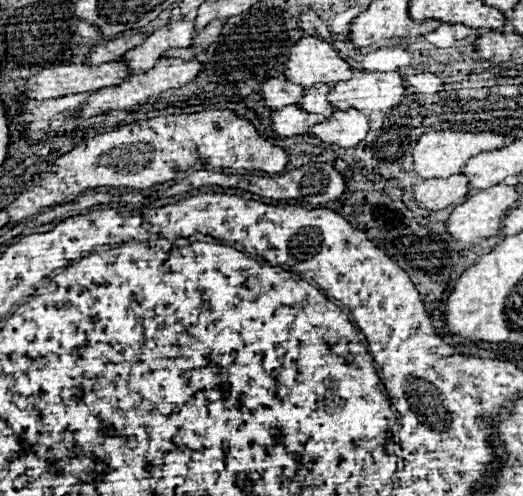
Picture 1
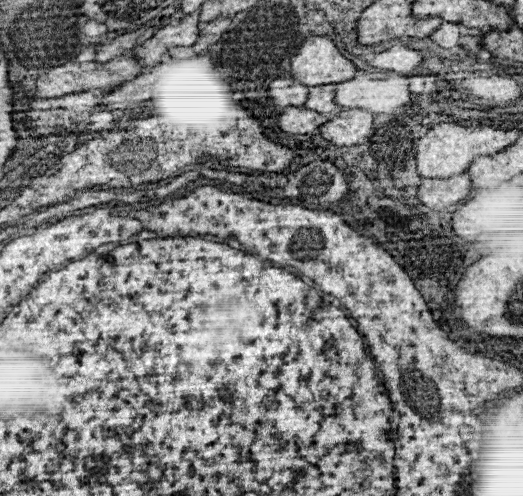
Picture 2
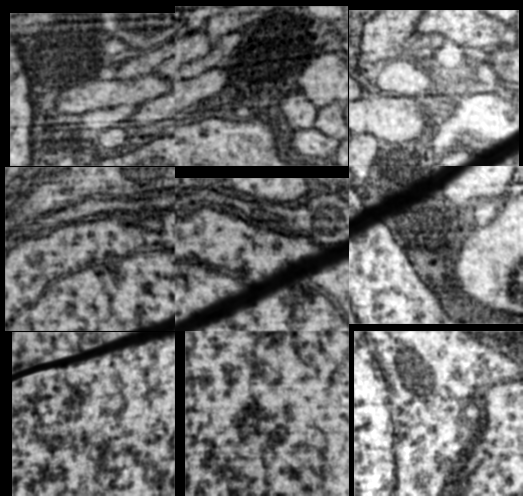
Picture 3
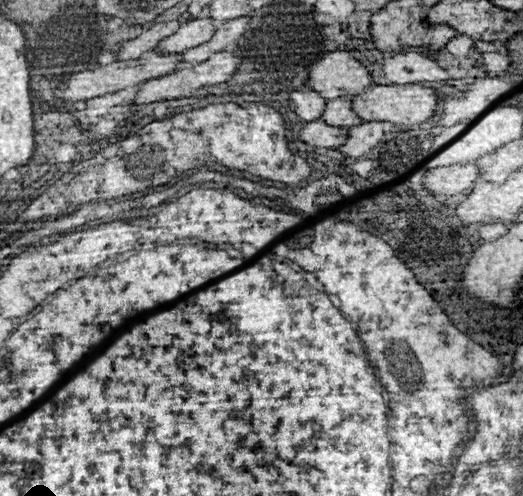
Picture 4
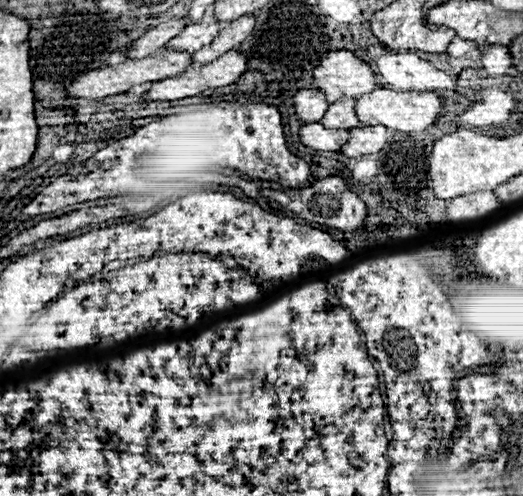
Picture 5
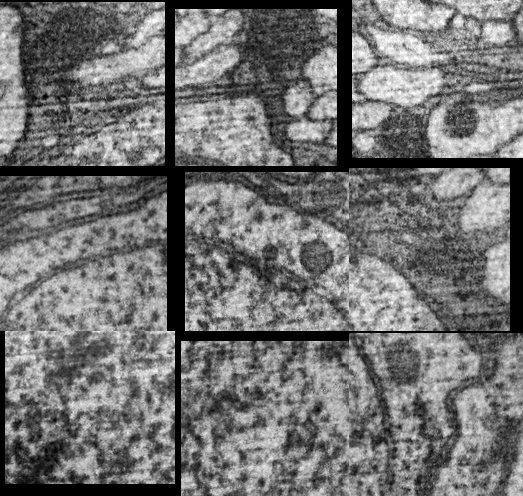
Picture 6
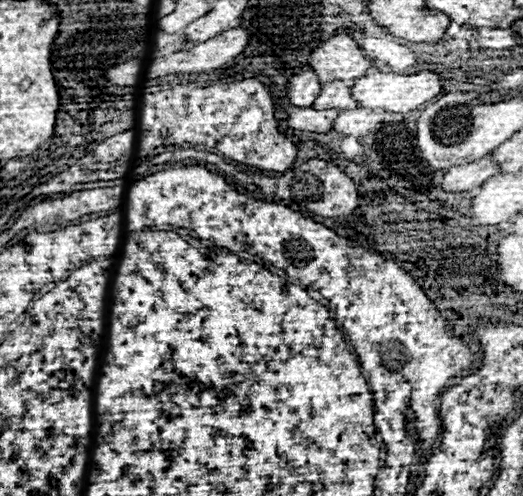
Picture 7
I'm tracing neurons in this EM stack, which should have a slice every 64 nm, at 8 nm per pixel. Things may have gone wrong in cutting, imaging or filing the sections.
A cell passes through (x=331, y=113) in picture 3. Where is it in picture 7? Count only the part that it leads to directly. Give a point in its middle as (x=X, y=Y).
(x=336, y=95)

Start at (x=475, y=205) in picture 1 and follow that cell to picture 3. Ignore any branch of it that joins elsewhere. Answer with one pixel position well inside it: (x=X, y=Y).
(x=475, y=176)

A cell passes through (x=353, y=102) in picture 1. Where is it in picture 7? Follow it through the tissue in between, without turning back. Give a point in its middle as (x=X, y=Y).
(x=398, y=94)

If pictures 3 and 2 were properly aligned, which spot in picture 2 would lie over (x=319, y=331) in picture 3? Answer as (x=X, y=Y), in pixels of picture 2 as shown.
(x=318, y=351)

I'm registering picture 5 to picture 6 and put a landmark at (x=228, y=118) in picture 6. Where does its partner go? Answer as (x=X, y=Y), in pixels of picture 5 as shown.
(x=246, y=122)

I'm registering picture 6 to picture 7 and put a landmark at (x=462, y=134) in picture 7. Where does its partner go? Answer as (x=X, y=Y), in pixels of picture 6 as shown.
(x=471, y=127)

